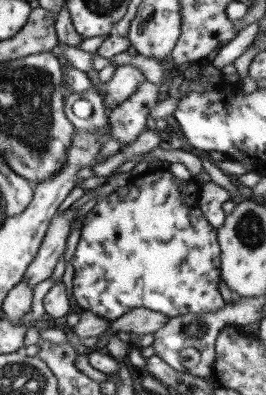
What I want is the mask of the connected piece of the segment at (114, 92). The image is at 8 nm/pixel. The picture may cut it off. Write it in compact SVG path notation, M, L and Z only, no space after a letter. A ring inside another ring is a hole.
M135 63L132 65L115 66L114 74L108 82L103 82L99 85L99 92L102 98L102 105L104 106L106 116L108 119L108 112L118 107L118 104L126 101L138 86L141 86L146 78L142 72L142 68L135 68Z

